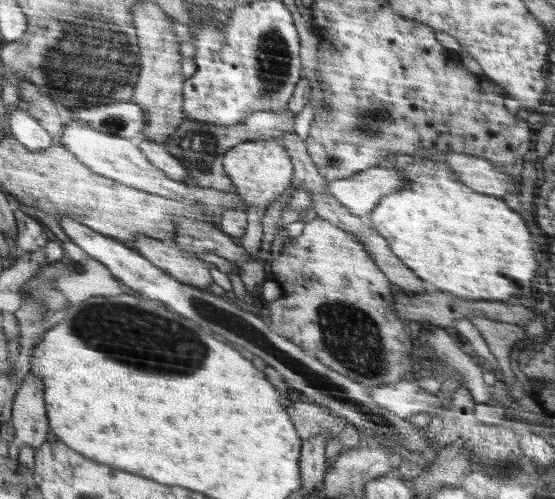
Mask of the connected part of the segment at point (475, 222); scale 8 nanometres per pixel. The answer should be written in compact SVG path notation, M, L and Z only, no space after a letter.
M421 158L405 159L402 162L402 177L406 179L406 186L402 190L385 197L364 220L387 240L390 250L410 270L423 281L429 282L431 289L446 291L462 298L472 298L472 300L510 300L510 298L516 298L516 296L530 294L530 282L536 276L538 260L536 260L536 250L532 246L532 234L530 234L530 230L528 230L528 226L526 226L526 222L524 222L524 218L522 218L519 212L508 207L507 203L501 198L494 198L494 196L472 190L466 183L462 183L456 178L455 171L450 166L440 162Z

